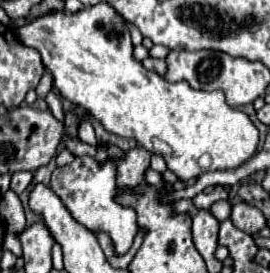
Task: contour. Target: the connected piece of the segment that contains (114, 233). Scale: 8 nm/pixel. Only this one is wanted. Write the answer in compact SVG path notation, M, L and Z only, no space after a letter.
M85 155L85 157L75 157L75 161L71 165L57 167L51 175L49 187L65 205L73 205L73 219L77 223L85 225L91 231L105 231L113 239L115 253L123 255L133 245L133 239L135 239L139 227L137 227L135 209L121 207L119 203L113 201L115 195L119 193L117 185L115 185L115 177L117 177L117 169L115 169L113 161L99 165L93 157Z

